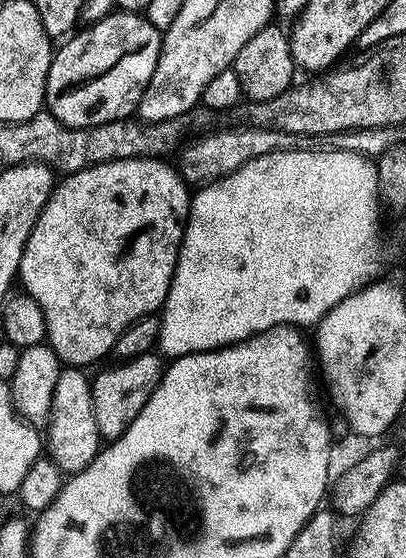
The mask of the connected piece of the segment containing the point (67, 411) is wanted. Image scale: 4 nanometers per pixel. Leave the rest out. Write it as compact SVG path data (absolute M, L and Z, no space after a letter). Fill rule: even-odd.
M62 369L59 380L55 384L55 394L51 400L49 425L47 427L47 454L55 465L66 475L77 474L96 456L103 446L101 434L95 428L95 412L93 411L93 387L91 378L84 369Z

